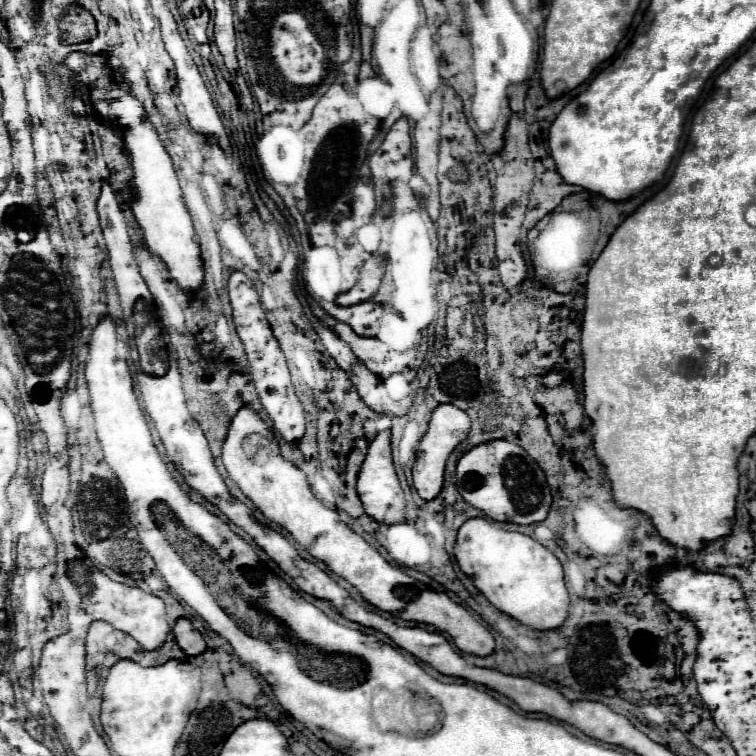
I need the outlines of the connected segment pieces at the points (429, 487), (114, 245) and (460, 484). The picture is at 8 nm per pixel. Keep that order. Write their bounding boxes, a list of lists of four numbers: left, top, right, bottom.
[[412,404,470,500],[96,180,152,308],[456,440,552,522]]

